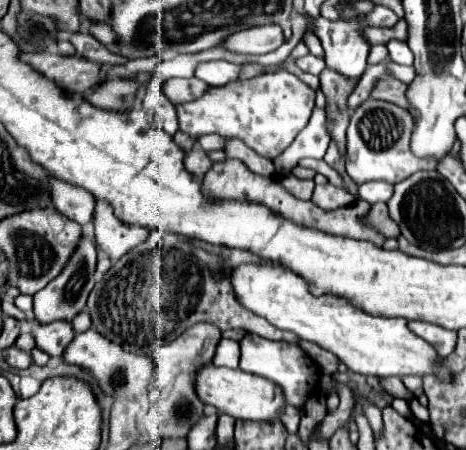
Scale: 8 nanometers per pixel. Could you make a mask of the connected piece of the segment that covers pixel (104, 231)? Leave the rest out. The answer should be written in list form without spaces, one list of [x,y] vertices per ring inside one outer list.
[[[96,202],[94,228],[96,228],[98,248],[110,260],[120,260],[134,246],[142,244],[150,234],[144,228],[128,226],[128,224],[122,224],[120,220],[116,220],[110,204],[106,204],[106,202]]]

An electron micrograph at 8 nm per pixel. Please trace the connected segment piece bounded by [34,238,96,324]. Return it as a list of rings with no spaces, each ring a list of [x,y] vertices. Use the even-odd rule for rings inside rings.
[[[82,238],[64,272],[56,280],[52,280],[46,288],[42,288],[38,294],[34,294],[34,320],[38,320],[40,324],[50,324],[56,320],[72,322],[76,314],[86,310],[88,294],[94,288],[94,278],[92,278],[94,270],[96,270],[96,248],[90,240]]]

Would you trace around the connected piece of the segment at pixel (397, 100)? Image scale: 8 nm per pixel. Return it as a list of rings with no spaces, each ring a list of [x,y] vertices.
[[[382,76],[380,80],[376,80],[376,88],[372,90],[372,98],[392,102],[400,108],[408,108],[404,94],[406,94],[406,84],[402,84],[400,80],[396,80],[392,76],[388,76],[388,78]]]

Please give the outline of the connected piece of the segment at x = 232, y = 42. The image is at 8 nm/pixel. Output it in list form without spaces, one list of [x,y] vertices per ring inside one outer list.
[[[268,24],[268,26],[254,26],[232,34],[224,42],[224,46],[244,54],[266,54],[266,52],[274,52],[284,42],[286,38],[282,34],[282,28],[276,24]]]

